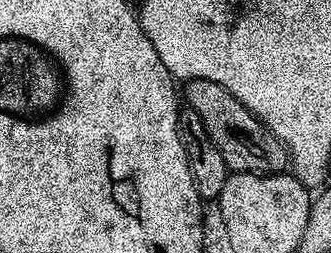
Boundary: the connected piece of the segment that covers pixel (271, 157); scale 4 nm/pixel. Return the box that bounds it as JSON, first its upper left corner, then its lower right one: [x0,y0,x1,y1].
[182,79,290,175]

